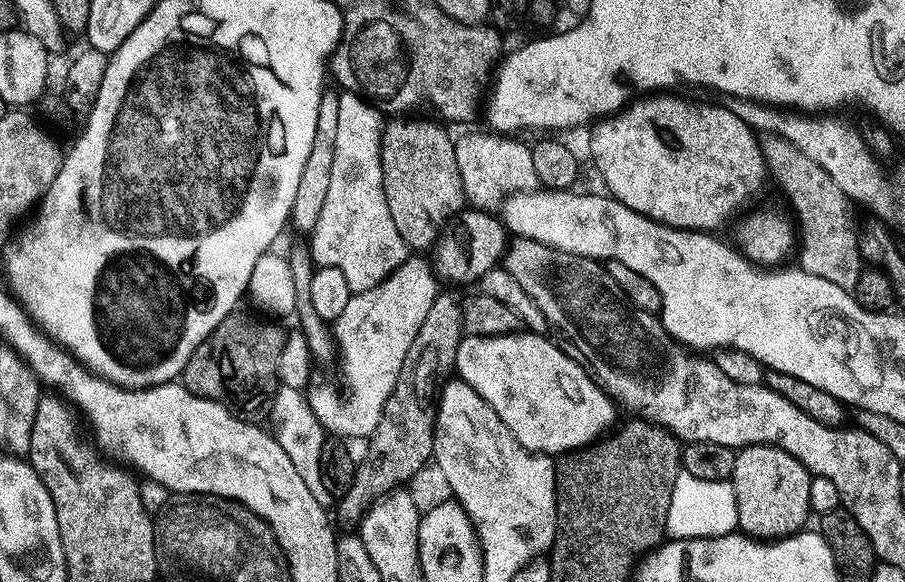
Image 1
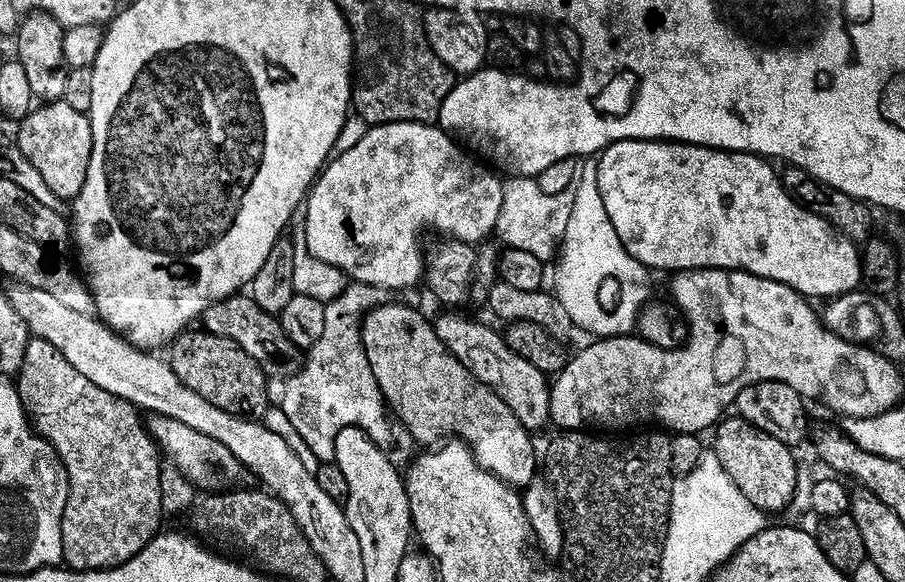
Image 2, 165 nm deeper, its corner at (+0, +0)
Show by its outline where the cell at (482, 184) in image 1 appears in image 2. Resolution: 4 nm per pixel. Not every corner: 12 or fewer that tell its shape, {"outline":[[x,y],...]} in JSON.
{"outline":[[535,177],[504,184],[495,233],[553,259],[575,189],[546,194]]}

